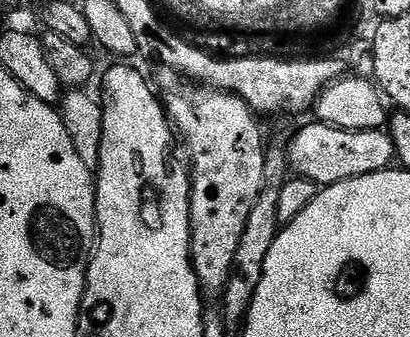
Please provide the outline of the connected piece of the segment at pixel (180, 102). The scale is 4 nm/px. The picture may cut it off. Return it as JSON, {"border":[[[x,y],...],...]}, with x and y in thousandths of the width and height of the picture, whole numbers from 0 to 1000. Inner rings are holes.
{"border":[[[402,202],[390,214],[380,243],[388,288],[461,454],[471,804],[502,875],[537,875],[568,807],[573,748],[583,712],[593,712],[602,641],[612,641],[612,617],[646,555],[651,409],[637,401],[639,353],[578,279],[454,237],[427,208]]]}

